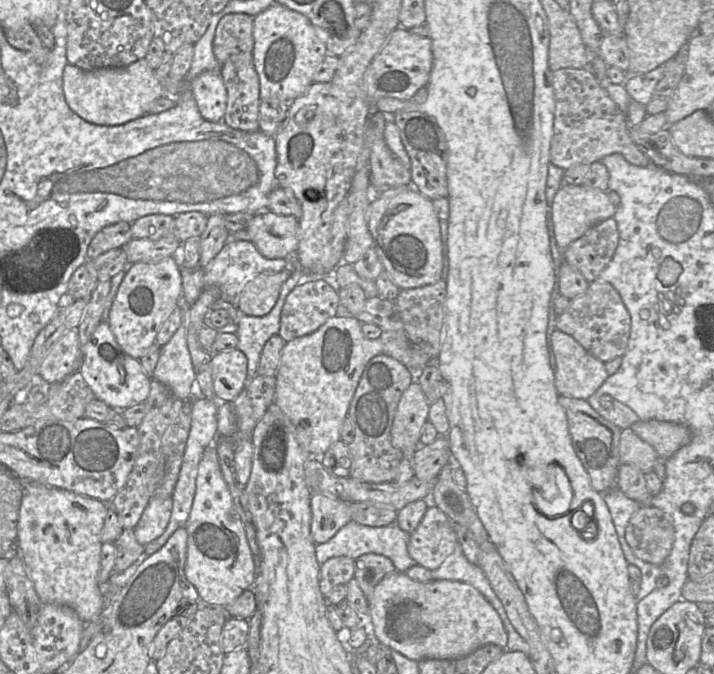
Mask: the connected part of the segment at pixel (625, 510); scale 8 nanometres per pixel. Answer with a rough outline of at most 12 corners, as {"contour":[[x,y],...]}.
{"contour":[[616,487],[604,492],[625,559],[635,563],[625,529],[641,505]]}

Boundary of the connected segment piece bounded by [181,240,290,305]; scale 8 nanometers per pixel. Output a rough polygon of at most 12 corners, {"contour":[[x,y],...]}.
{"contour":[[229,240],[207,266],[182,268],[182,303],[215,287],[235,305],[247,283],[283,271],[252,240]]}

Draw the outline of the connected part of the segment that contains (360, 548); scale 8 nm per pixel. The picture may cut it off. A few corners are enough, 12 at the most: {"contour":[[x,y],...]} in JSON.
{"contour":[[350,521],[316,544],[321,565],[332,557],[355,560],[375,553],[396,571],[416,564],[410,534],[396,524],[373,527]]}

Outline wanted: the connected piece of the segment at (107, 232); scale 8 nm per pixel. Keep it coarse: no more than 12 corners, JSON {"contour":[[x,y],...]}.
{"contour":[[131,224],[102,228],[91,240],[87,257],[93,260],[132,240]]}

